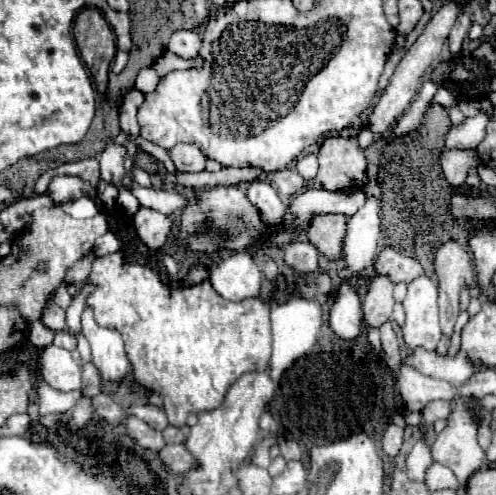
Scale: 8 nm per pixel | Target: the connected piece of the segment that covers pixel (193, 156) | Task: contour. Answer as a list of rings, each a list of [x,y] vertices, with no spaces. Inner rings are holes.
[[[177,144],[175,148],[169,150],[169,156],[171,156],[173,164],[177,166],[177,170],[183,170],[183,172],[205,170],[207,156],[193,144]]]

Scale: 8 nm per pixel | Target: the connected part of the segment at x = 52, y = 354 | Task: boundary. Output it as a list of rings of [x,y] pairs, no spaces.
[[[49,344],[43,350],[41,364],[43,364],[43,378],[51,388],[59,392],[81,390],[81,366],[71,356],[69,350]]]

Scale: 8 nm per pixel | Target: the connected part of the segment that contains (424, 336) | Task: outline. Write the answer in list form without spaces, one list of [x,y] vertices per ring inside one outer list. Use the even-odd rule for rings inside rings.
[[[425,276],[413,280],[407,288],[403,308],[407,314],[405,326],[401,330],[405,340],[405,352],[409,354],[413,352],[413,348],[435,350],[441,340],[435,284]]]

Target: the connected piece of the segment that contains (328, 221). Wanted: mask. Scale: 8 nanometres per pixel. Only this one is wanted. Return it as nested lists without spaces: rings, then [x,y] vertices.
[[[327,214],[327,216],[315,216],[309,230],[307,230],[307,236],[309,236],[309,242],[319,250],[323,252],[329,260],[335,260],[339,258],[343,252],[341,252],[341,244],[343,244],[343,238],[345,238],[345,232],[347,232],[347,216],[341,216],[341,214]]]

